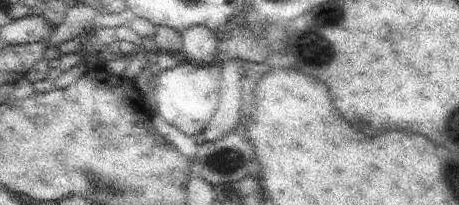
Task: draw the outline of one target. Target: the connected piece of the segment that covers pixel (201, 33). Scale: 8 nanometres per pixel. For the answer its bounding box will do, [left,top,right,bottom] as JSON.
[181,27,219,65]

